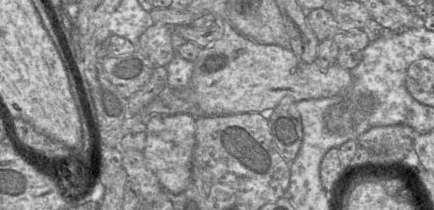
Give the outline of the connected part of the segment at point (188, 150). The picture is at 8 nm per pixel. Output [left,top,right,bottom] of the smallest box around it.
[142,113,196,194]

